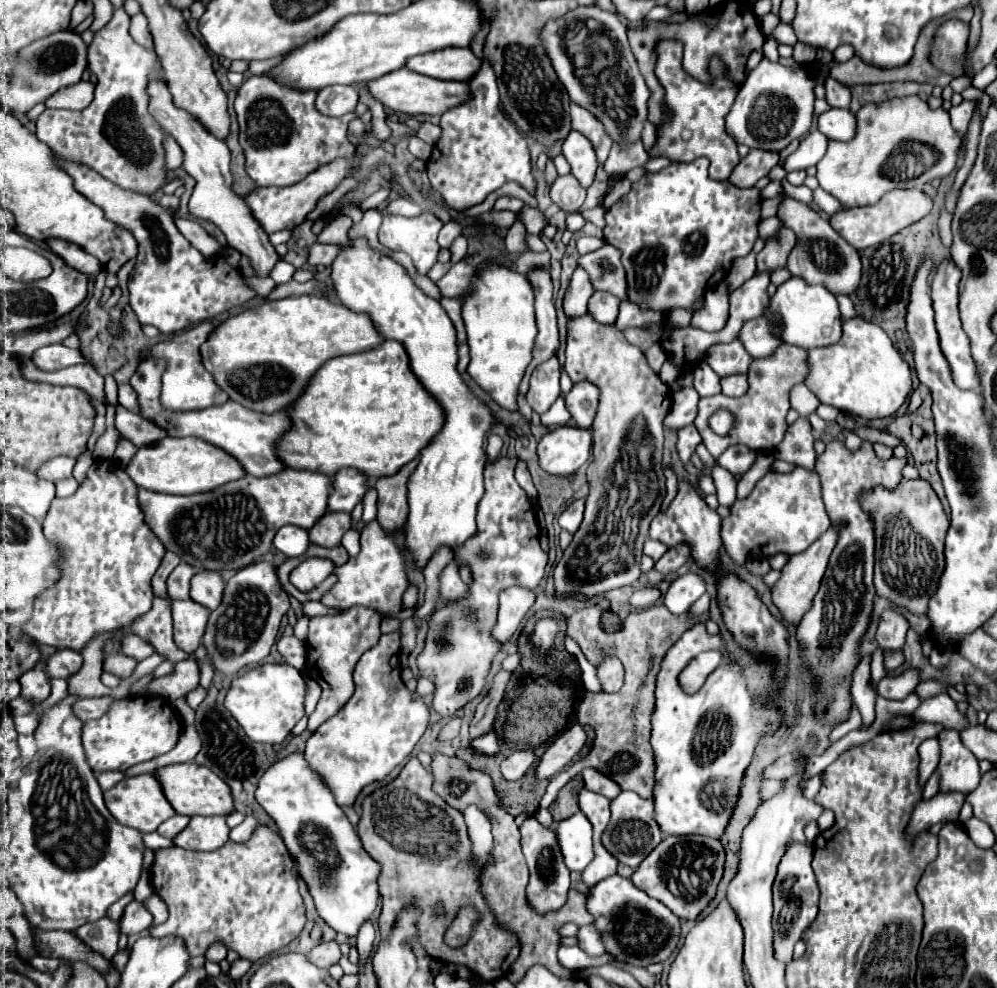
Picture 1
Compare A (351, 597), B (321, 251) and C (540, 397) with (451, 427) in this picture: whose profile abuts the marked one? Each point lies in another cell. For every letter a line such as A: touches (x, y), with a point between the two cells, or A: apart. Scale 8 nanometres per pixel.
A: touches (406, 553)
B: touches (336, 257)
C: apart

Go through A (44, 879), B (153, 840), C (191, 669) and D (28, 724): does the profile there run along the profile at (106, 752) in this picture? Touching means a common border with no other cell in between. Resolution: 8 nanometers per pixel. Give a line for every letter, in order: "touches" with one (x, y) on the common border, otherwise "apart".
A: touches (84, 750)
B: apart
C: touches (159, 696)
D: apart

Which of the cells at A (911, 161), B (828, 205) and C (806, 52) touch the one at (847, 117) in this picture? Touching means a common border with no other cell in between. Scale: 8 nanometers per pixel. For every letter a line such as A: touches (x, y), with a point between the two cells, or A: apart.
A: touches (854, 135)
B: apart
C: apart

